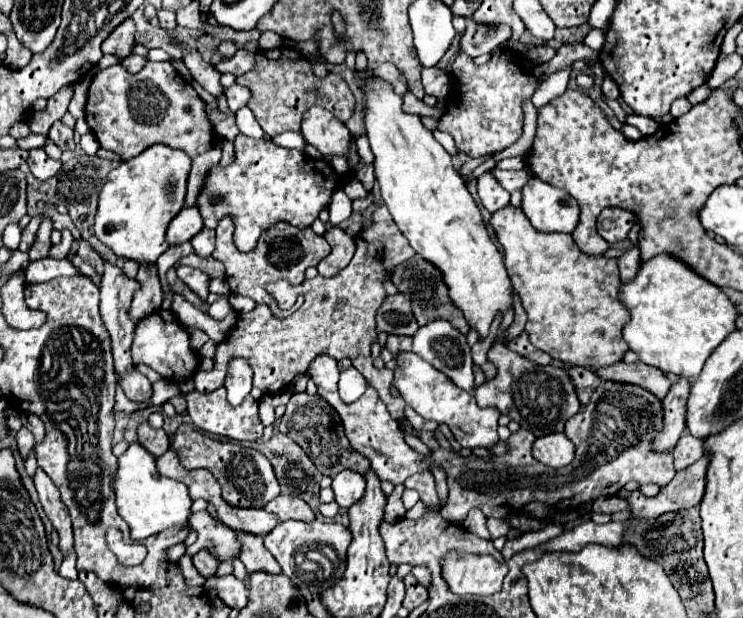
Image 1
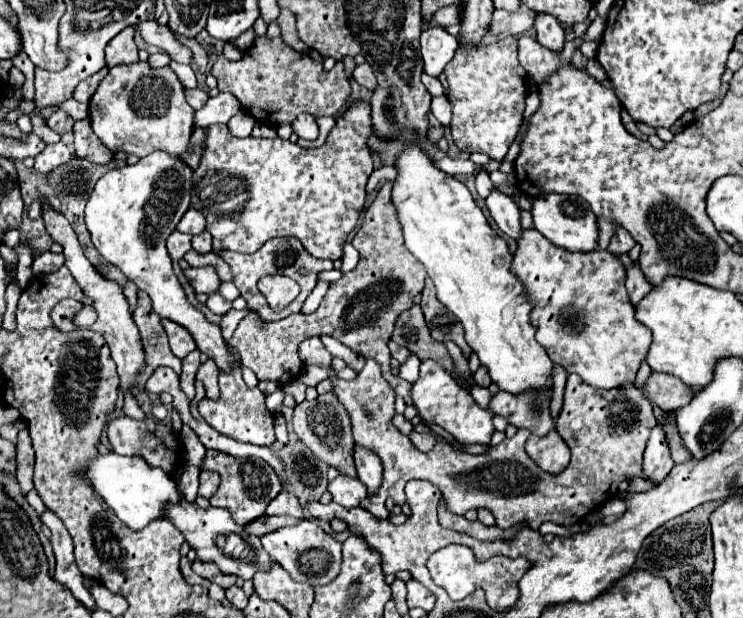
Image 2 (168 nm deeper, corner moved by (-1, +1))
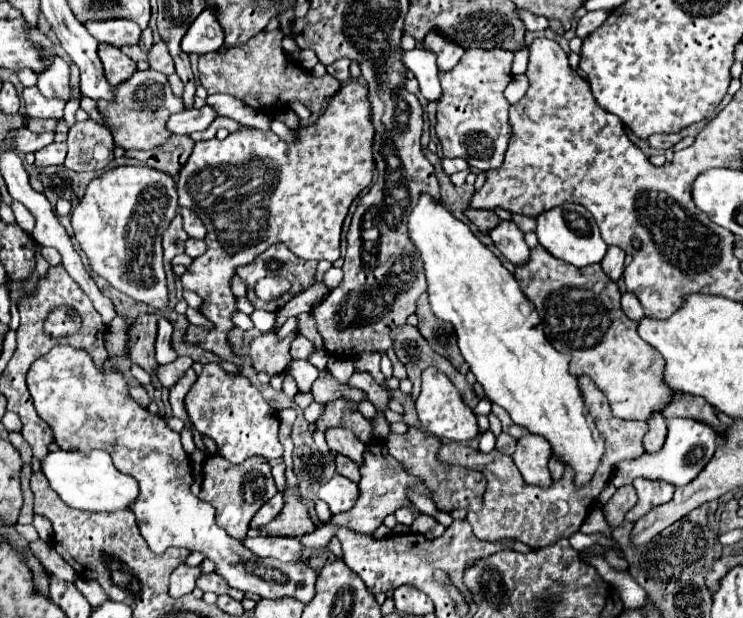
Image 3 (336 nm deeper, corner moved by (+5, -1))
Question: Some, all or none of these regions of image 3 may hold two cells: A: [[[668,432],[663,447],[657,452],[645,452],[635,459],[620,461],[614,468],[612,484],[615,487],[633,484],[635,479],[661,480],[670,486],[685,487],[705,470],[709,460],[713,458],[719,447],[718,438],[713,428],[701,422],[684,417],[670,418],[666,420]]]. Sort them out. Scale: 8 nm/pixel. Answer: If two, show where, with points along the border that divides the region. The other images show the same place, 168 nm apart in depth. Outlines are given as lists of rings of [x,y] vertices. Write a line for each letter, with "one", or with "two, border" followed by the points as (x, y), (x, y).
A: one

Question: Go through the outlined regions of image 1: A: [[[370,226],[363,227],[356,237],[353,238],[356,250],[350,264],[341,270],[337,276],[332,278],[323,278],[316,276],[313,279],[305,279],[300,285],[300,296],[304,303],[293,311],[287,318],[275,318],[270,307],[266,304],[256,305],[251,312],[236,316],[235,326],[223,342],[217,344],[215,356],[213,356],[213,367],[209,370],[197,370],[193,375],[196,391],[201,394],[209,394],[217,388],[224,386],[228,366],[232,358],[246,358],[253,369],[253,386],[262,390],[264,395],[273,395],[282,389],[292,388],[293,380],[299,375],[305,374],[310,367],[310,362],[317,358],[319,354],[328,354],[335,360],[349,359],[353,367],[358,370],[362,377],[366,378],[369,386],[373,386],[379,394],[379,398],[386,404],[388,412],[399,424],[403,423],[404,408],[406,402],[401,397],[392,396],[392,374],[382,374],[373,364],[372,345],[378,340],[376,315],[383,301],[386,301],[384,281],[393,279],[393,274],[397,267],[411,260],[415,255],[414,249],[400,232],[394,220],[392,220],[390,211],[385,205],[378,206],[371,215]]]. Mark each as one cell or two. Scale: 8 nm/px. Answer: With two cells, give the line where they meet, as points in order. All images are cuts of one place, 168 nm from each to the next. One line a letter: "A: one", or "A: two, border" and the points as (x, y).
A: one

